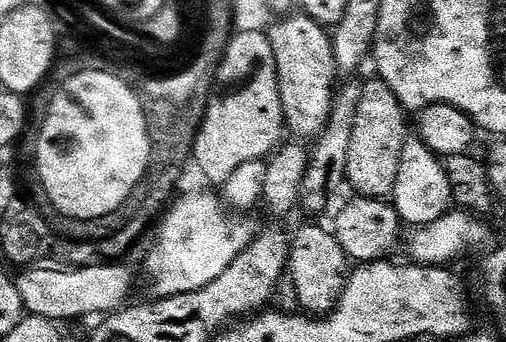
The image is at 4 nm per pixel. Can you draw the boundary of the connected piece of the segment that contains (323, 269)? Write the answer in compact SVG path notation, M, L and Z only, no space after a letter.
M308 225L295 233L292 245L288 247L286 267L294 293L305 308L303 310L312 315L324 315L335 308L343 293L345 282L342 278L349 272L350 259L335 235L324 231L319 225Z

